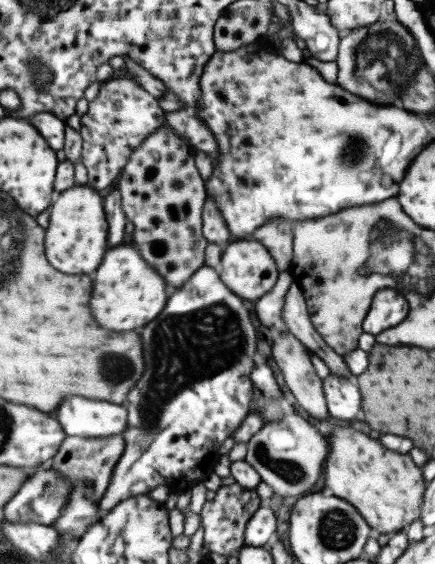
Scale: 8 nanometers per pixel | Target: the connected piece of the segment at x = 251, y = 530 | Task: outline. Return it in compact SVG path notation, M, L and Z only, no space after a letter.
M267 504L262 505L254 513L246 527L246 546L263 547L275 539L275 531L279 523L276 513L277 511L270 509Z

